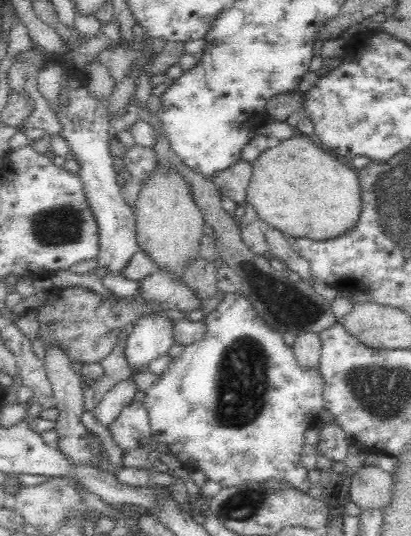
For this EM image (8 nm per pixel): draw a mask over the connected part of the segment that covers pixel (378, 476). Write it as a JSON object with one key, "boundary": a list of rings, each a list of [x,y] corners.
{"boundary":[[[362,466],[358,473],[353,475],[350,499],[360,508],[361,513],[376,509],[384,511],[390,503],[392,487],[391,472],[378,467]]]}

